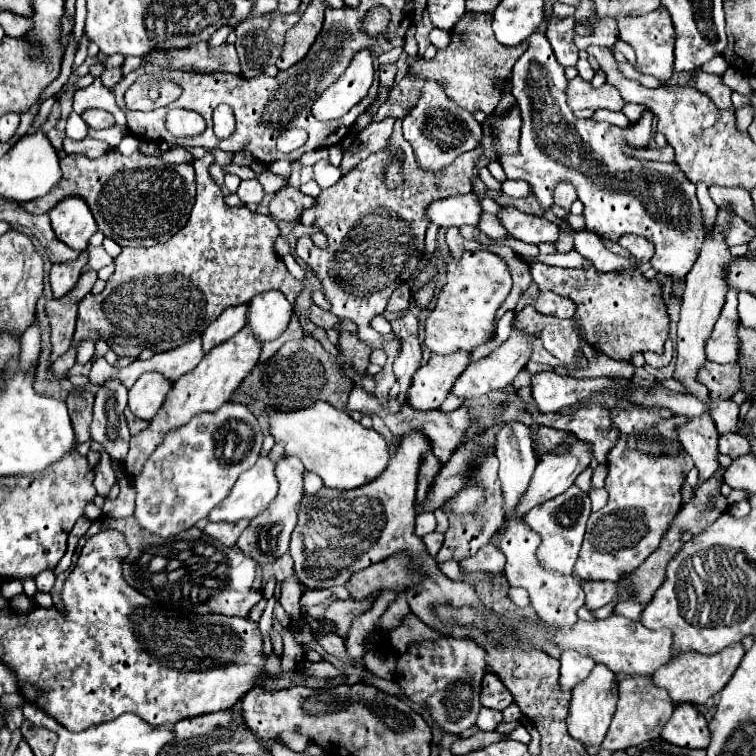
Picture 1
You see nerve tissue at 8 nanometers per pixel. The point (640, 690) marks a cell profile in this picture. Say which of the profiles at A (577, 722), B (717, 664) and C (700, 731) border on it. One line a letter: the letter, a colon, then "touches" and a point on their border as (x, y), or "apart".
A: touches (612, 714)
B: touches (662, 689)
C: touches (666, 722)

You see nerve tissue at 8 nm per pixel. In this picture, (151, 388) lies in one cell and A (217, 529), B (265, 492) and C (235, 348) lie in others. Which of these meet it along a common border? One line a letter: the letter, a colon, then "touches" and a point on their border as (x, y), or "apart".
A: apart
B: apart
C: touches (163, 402)

